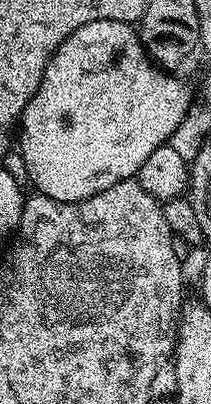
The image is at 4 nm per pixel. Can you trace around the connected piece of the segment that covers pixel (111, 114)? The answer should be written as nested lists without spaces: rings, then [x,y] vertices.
[[[91,21],[78,27],[78,31],[74,31],[74,35],[70,35],[62,42],[56,54],[50,59],[50,63],[42,75],[42,83],[38,87],[38,91],[24,108],[24,114],[20,116],[18,152],[25,159],[29,182],[33,186],[36,184],[35,192],[55,201],[81,201],[98,195],[98,191],[106,191],[106,187],[114,187],[114,183],[133,180],[136,172],[142,167],[142,163],[146,163],[146,159],[150,158],[151,153],[160,145],[165,144],[170,138],[168,136],[183,123],[184,116],[188,113],[188,104],[194,101],[193,90],[191,93],[178,78],[172,76],[176,75],[153,64],[145,50],[143,41],[140,40],[139,32],[129,22]]]

